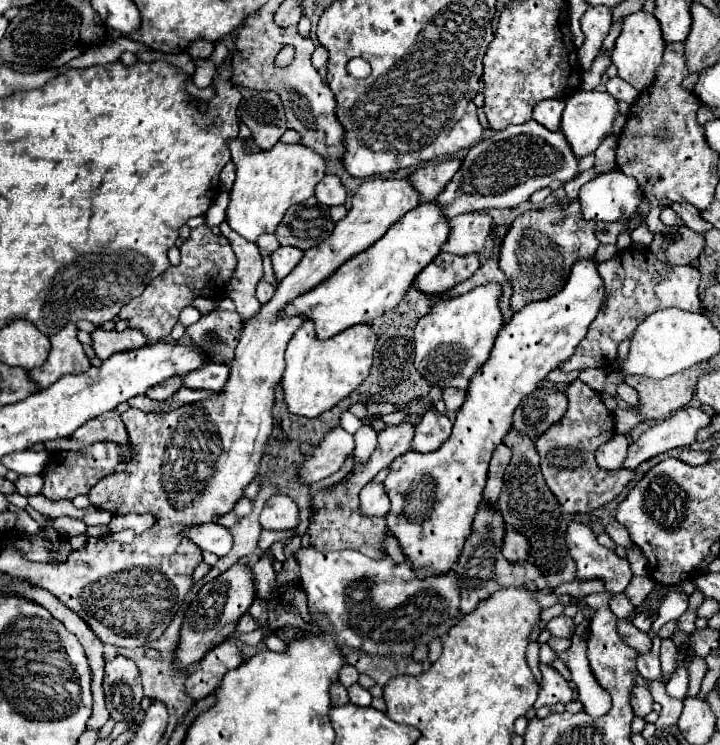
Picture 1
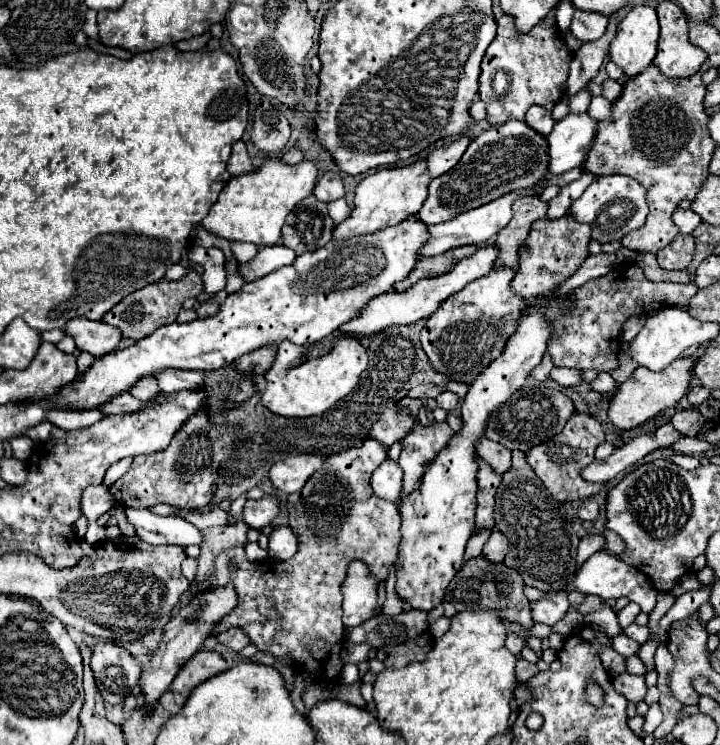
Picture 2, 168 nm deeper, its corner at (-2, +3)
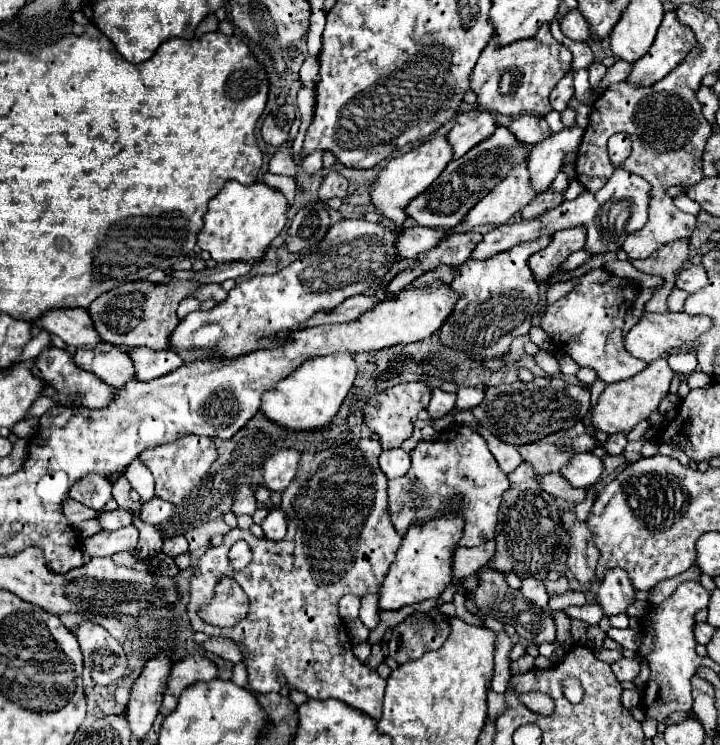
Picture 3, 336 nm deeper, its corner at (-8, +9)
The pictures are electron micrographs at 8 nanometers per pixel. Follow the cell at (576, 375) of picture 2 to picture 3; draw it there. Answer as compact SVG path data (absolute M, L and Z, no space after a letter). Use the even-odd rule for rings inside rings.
M538 351L538 353L534 355L534 361L536 361L536 365L538 365L540 369L544 369L548 375L558 375L558 373L560 373L558 361L556 361L554 355L548 353L548 351Z

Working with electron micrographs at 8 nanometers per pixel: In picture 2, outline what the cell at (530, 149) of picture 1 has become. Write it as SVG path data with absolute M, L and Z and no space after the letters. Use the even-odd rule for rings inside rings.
M508 121L506 125L492 127L468 145L454 169L430 183L430 195L418 211L418 217L426 225L450 221L458 213L486 205L506 193L536 185L548 173L548 165L548 141L530 125L524 121Z

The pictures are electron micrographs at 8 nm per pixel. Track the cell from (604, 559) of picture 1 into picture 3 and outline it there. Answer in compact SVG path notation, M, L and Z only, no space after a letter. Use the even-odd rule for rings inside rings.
M620 567L608 571L604 577L604 583L598 585L594 603L602 607L602 613L606 617L624 613L634 603L634 589L632 583L628 583L626 571L620 571Z

